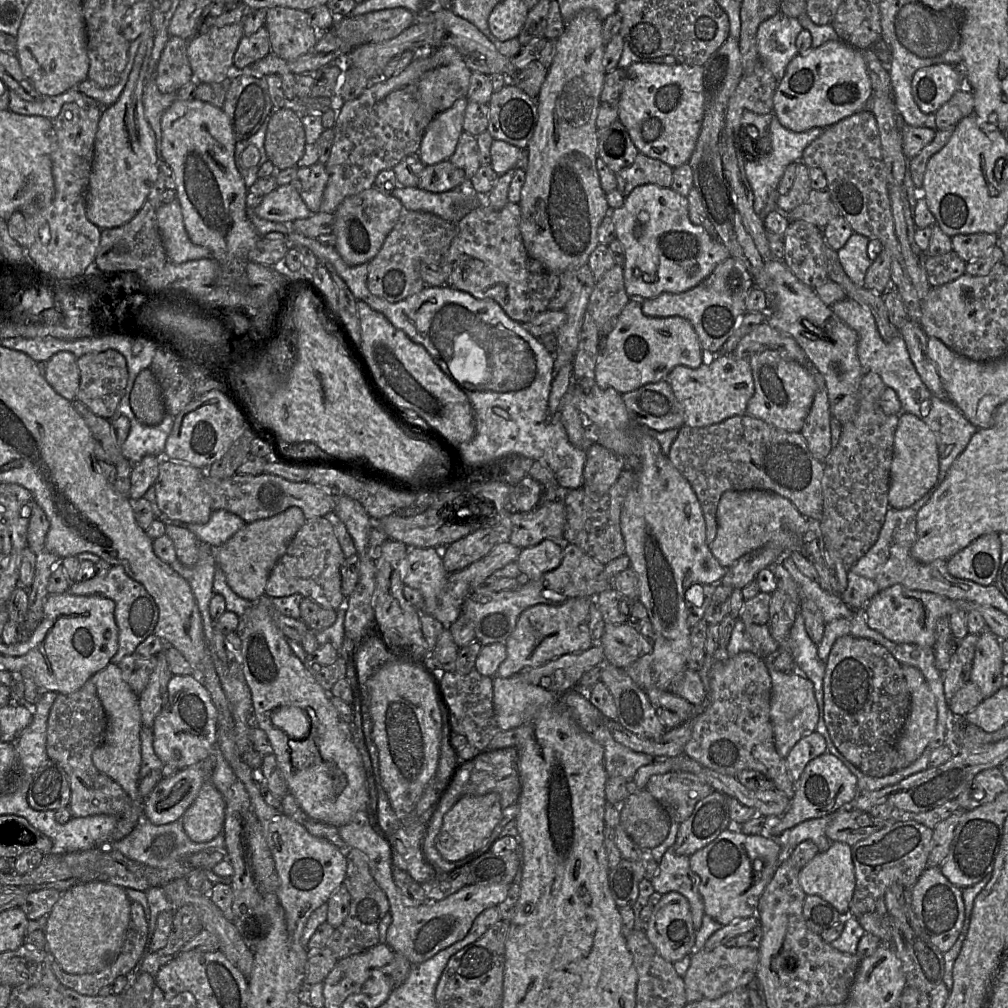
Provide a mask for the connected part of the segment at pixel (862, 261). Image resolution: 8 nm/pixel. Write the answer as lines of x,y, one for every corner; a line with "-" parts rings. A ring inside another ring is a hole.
853,232
845,246
837,251
846,274
859,287
864,287
866,272
872,263
867,253
869,240

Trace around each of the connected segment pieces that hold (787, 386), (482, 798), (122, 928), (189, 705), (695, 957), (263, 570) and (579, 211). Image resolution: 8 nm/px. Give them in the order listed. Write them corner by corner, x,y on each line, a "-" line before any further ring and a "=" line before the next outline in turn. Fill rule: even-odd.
765,350
749,359
755,391
745,414
789,432
801,432
811,409
817,384
810,372
793,360
787,360
773,350
=
497,793
462,797
444,816
435,840
438,854
445,861
456,862
476,853
489,839
501,817
502,807
=
93,881
62,893
47,915
43,930
48,951
69,974
91,974
103,970
119,954
130,919
131,902
117,885
=
172,675
167,684
167,699
151,728
153,749
163,765
176,770
212,758
216,746
216,709
209,693
192,675
=
719,945
712,950
705,948
691,954
690,966
683,977
687,1002
716,999
736,988
756,981
759,949
=
289,507
272,517
246,524
223,545
213,547
216,565
224,572
226,584
239,597
258,601
265,595
269,575
285,554
298,530
307,522
299,507
=
581,10
566,23
563,33
555,40
556,54
536,99
537,122
526,148
529,162
518,203
521,209
522,239
531,258
559,274
588,263
589,256
599,244
598,228
603,219
614,210
607,203
596,167
598,158
596,118
601,105
600,95
605,78
603,23
594,10

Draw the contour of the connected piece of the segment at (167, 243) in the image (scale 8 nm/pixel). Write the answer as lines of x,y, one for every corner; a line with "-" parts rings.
177,199
157,209
157,222
168,261
181,264
211,258
207,248
195,245
189,239

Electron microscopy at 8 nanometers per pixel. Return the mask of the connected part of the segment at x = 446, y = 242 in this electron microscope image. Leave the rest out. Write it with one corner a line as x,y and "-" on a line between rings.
403,210
378,254
368,263
367,286
377,297
395,303
426,287
420,276
421,264
440,265
453,239
457,225
429,212

